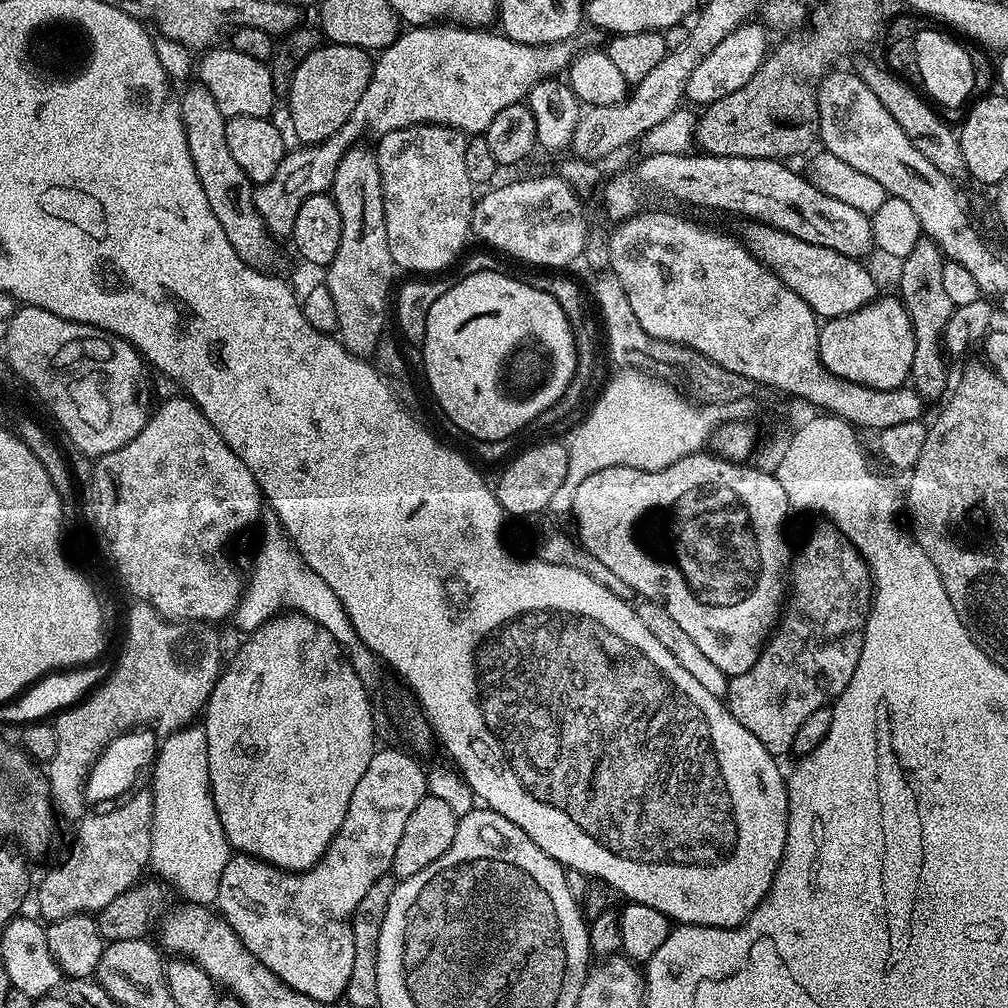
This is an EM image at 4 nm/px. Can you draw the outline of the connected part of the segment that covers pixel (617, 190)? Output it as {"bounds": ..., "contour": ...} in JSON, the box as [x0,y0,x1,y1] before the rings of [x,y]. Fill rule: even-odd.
{"bounds":[602,152,874,261],"contour":[[[653,152],[645,155],[645,160],[638,161],[633,168],[610,177],[608,185],[606,180],[602,188],[604,208],[612,222],[629,220],[637,215],[645,207],[643,204],[647,202],[648,196],[665,196],[668,200],[677,200],[680,204],[693,204],[696,208],[717,208],[720,212],[737,212],[740,216],[749,216],[749,221],[769,224],[770,227],[782,230],[786,234],[794,234],[794,238],[802,238],[802,242],[838,250],[838,254],[846,254],[858,261],[863,261],[874,251],[869,213],[854,210],[854,206],[846,206],[846,202],[838,202],[838,198],[830,198],[830,194],[816,187],[811,179],[803,180],[794,169],[787,168],[787,163],[766,158],[692,155]]]}

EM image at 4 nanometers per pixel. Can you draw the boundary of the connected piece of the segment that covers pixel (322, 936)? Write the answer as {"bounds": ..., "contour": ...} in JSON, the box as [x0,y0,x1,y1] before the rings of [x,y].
{"bounds":[215,747,427,1005],"contour":[[[381,747],[370,758],[370,766],[366,766],[366,774],[362,774],[358,786],[354,786],[354,794],[350,794],[350,806],[346,818],[342,818],[338,834],[334,834],[330,846],[314,867],[304,872],[286,872],[254,856],[233,855],[222,872],[222,882],[218,882],[215,907],[236,931],[246,950],[250,950],[250,954],[254,954],[254,958],[258,958],[258,962],[269,968],[283,984],[306,998],[335,1005],[335,1000],[344,996],[354,966],[354,910],[358,910],[358,902],[362,902],[366,890],[389,873],[394,862],[394,850],[398,850],[398,841],[410,813],[427,795],[425,765],[396,748]]]}

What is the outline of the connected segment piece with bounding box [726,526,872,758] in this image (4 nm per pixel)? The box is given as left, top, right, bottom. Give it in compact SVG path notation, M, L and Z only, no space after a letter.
M832 526L825 527L814 529L805 538L804 545L798 548L795 553L790 569L790 595L787 597L786 607L778 621L778 627L773 631L768 643L760 652L754 666L750 666L750 670L746 674L731 677L728 682L726 697L728 713L742 726L746 726L746 730L750 730L750 734L754 734L754 738L758 738L758 742L762 742L762 746L766 746L769 754L777 758L783 758L784 755L787 757L791 753L794 734L798 734L798 726L802 726L802 722L806 722L806 718L810 718L810 714L814 714L814 710L831 705L840 697L842 690L846 690L846 686L850 686L850 678L854 678L854 666L858 666L858 654L862 654L864 627L868 621L868 611L872 609L872 578L865 563L860 559L854 545L847 540L843 533Z

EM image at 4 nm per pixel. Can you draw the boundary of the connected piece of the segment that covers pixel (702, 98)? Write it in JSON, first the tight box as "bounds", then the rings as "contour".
{"bounds":[687,22,770,106],"contour":[[[745,22],[730,34],[726,34],[726,38],[722,38],[722,42],[718,42],[718,46],[714,46],[714,50],[706,54],[706,58],[702,58],[698,66],[694,66],[694,74],[690,74],[688,79],[687,99],[692,99],[694,103],[700,104],[699,106],[707,106],[718,98],[726,98],[726,94],[734,94],[734,90],[746,86],[746,82],[754,78],[761,62],[770,51],[768,34],[769,29],[760,22]]]}

